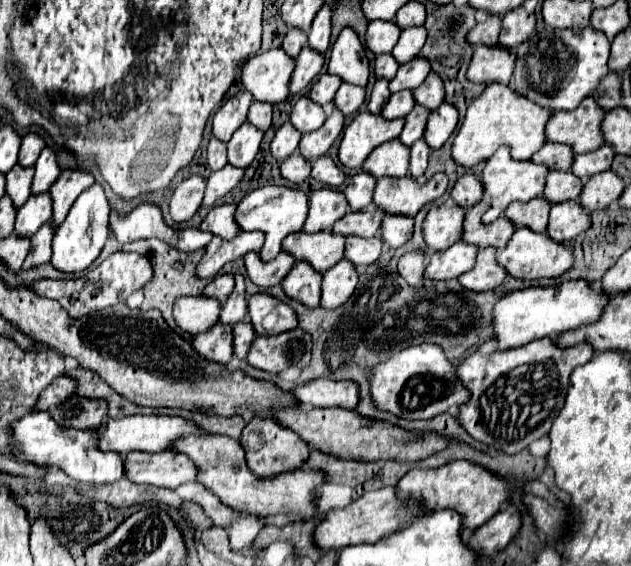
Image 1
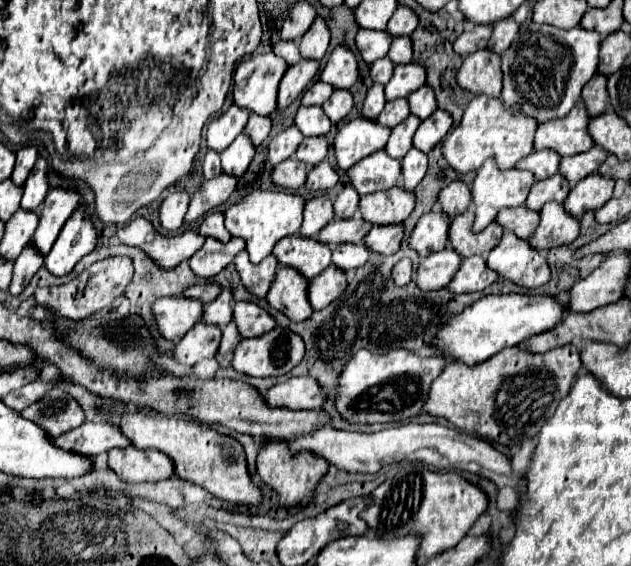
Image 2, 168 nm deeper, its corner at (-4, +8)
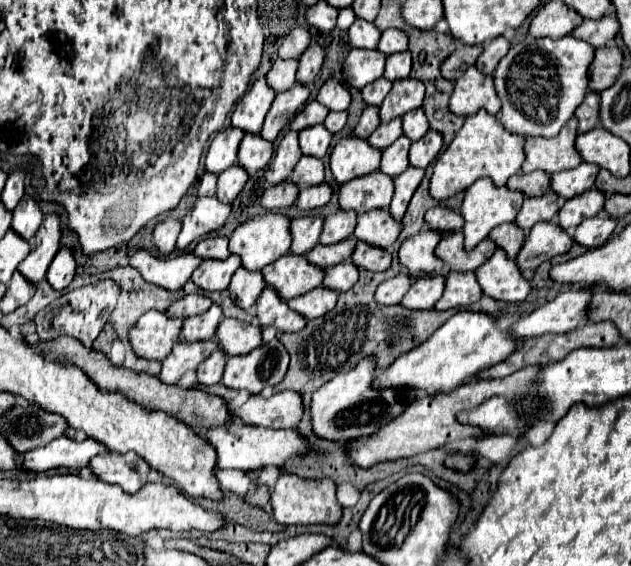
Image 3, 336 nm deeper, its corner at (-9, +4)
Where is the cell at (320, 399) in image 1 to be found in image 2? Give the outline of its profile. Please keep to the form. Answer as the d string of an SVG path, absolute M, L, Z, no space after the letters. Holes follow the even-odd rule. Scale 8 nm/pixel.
M312 376L288 378L286 382L272 386L262 396L270 406L286 408L320 408L328 400L322 384Z

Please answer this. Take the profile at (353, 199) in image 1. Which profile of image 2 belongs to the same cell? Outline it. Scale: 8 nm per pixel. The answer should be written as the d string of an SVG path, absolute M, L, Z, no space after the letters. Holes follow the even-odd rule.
M346 186L334 200L336 218L352 218L358 210L358 204L360 204L360 194L352 186Z

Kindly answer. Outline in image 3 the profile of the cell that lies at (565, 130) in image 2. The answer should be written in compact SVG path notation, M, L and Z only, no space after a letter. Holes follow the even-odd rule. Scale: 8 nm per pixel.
M569 120L555 138L525 138L523 152L525 162L521 166L523 174L543 170L547 174L571 170L579 166L579 152L575 152L577 120Z

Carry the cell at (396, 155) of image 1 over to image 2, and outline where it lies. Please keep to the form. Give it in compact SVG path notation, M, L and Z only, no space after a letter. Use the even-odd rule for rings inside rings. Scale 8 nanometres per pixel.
M380 150L354 164L354 168L348 170L348 176L352 180L352 186L364 196L376 190L392 188L400 182L400 172L400 160L394 160L386 150Z

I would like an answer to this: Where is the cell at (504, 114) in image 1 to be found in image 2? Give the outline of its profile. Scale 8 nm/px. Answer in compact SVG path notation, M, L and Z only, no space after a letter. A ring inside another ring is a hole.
M478 94L472 98L468 108L464 110L462 122L444 138L442 152L448 164L460 174L478 170L488 156L494 156L498 160L498 166L508 170L508 168L514 168L520 158L534 152L536 128L538 128L538 122L526 116L518 106L506 108L500 98Z

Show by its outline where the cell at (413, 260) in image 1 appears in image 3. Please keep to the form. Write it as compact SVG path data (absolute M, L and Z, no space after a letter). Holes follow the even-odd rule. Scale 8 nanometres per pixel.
M397 274L391 280L385 280L377 292L375 292L375 302L379 306L393 306L399 304L399 300L407 294L407 288L411 286L411 280L407 280L407 276Z

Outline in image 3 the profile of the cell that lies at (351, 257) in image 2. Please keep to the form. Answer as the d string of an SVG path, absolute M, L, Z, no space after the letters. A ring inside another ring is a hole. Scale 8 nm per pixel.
M343 262L325 272L321 286L335 292L347 292L357 278L359 278L359 270L351 262Z

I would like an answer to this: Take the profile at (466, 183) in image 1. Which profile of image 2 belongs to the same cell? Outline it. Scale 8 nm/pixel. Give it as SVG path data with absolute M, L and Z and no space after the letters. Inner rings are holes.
M454 180L438 194L438 202L442 206L442 212L454 218L468 210L468 206L472 204L472 192L462 180Z

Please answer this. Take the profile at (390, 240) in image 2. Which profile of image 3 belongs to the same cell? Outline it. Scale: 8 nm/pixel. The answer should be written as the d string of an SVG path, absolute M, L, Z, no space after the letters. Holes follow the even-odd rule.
M357 242L353 254L351 254L351 262L359 268L359 270L369 270L369 272L383 272L389 268L391 264L391 252L383 250L383 248L371 248L369 244Z

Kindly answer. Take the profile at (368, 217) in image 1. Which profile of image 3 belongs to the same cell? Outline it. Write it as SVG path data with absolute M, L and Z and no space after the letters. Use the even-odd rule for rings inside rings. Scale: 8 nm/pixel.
M343 240L343 244L331 244L331 246L321 246L317 244L309 254L307 260L315 266L319 266L321 270L327 270L335 264L347 262L347 258L351 256L351 248L355 248L353 240Z

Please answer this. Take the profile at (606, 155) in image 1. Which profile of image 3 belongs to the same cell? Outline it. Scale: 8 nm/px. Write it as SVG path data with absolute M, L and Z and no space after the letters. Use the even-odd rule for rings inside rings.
M579 164L579 168L563 170L563 172L551 176L551 190L557 196L569 200L569 198L579 196L581 192L593 188L597 172L599 172L599 168L595 168L595 164Z

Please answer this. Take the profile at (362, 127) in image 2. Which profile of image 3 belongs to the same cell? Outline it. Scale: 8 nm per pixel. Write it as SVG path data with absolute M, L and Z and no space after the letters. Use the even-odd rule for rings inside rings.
M355 136L341 138L329 158L329 168L337 184L345 184L353 178L367 176L379 168L381 152L371 148L367 140L355 140Z

